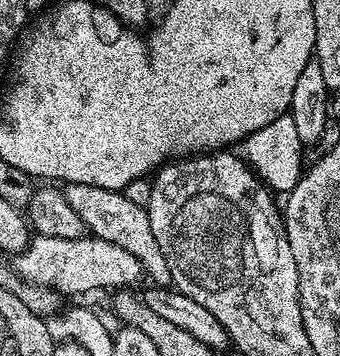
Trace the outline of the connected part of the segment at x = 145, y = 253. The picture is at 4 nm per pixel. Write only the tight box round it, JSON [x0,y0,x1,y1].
[65,183,170,287]

